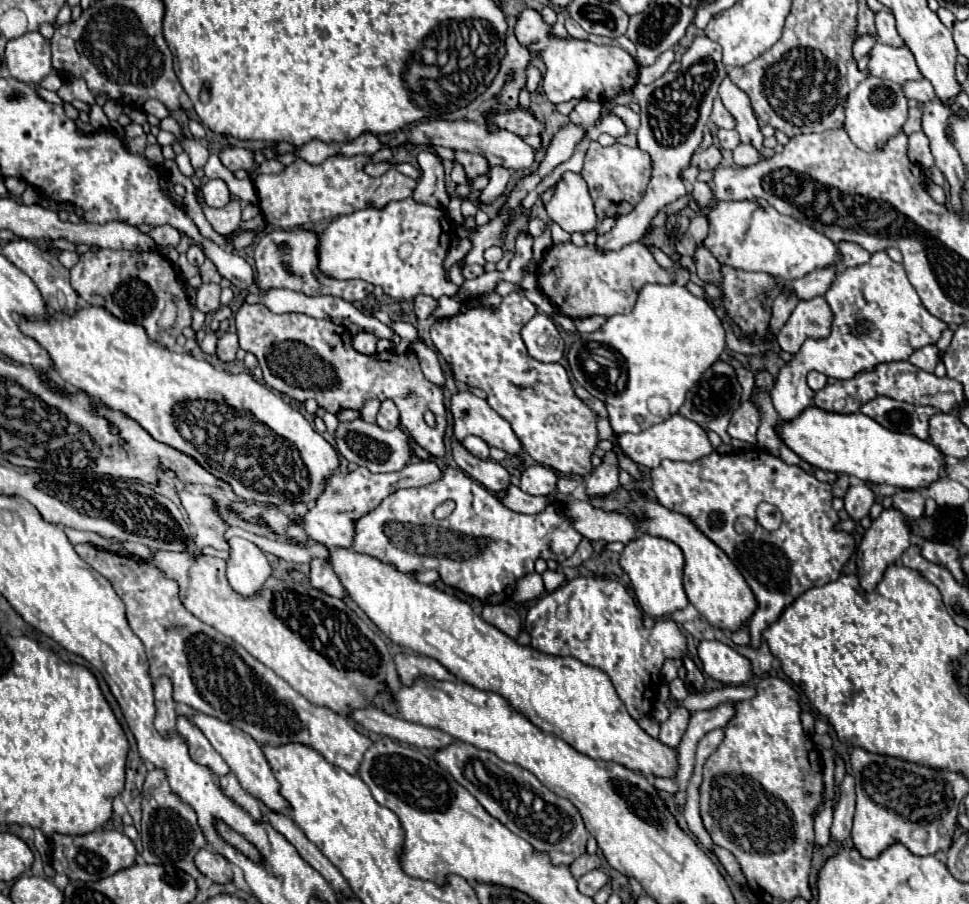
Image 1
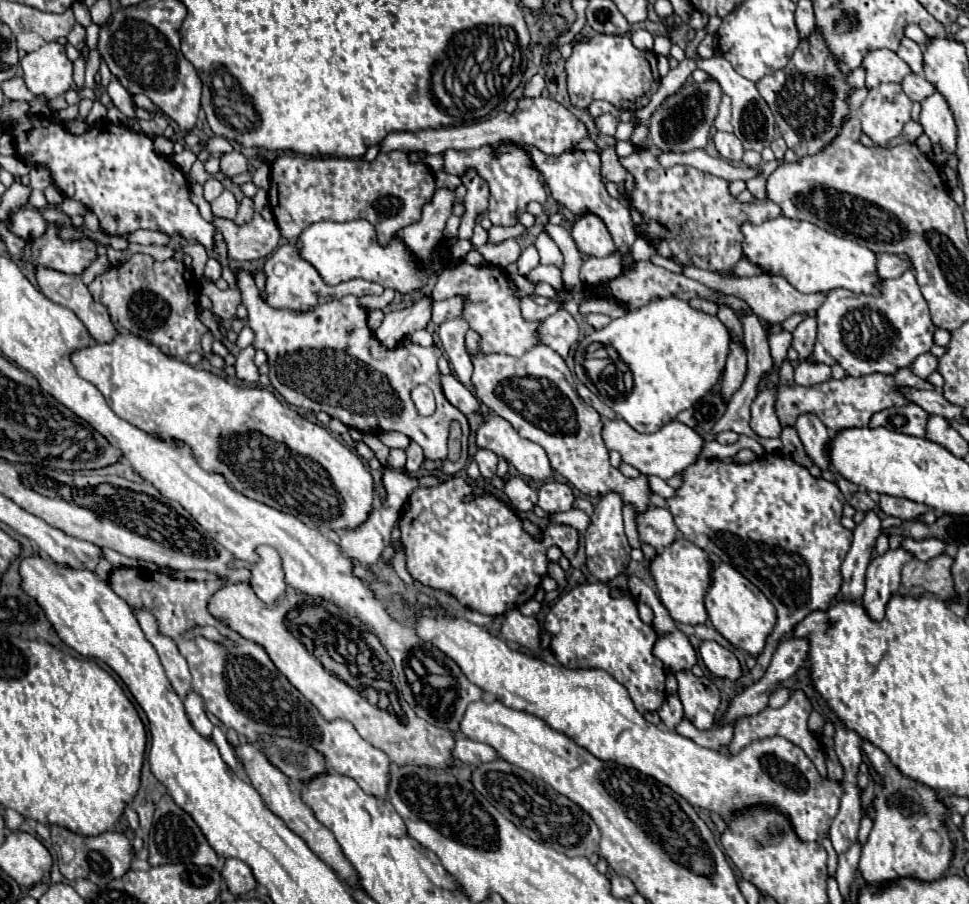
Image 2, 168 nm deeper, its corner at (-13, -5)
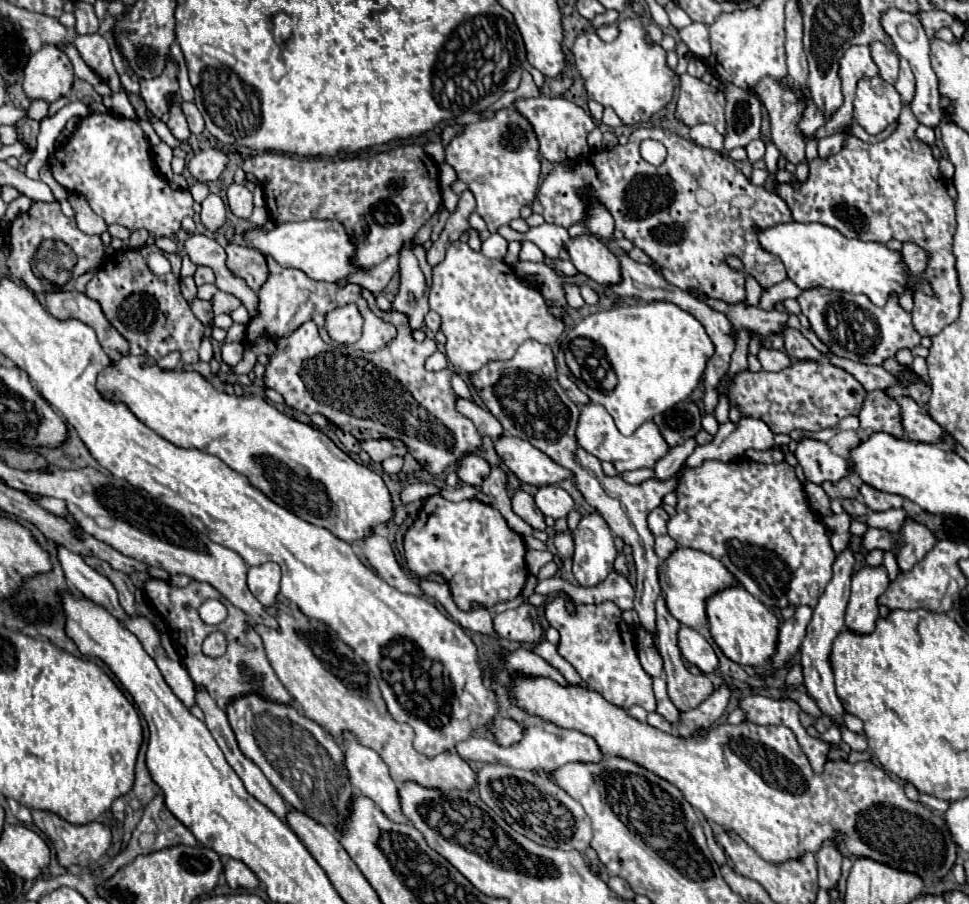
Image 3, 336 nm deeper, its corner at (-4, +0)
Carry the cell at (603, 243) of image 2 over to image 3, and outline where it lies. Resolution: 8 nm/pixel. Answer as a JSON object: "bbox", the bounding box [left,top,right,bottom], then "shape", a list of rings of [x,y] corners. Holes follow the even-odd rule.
{"bbox":[567,236,621,286],"shape":[[[593,236],[573,238],[567,244],[567,252],[573,266],[599,286],[615,286],[621,282],[619,258]]]}

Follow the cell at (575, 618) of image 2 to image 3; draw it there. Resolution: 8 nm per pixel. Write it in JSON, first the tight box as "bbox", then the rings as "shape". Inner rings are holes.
{"bbox":[545,594,655,712],"shape":[[[561,594],[545,604],[545,616],[553,628],[561,634],[559,654],[573,664],[579,676],[589,684],[591,690],[599,692],[607,702],[619,708],[633,704],[643,706],[647,712],[655,710],[655,696],[651,688],[651,676],[639,664],[631,626],[621,618],[621,610],[613,602],[577,606],[575,614],[565,610],[567,594]]]}

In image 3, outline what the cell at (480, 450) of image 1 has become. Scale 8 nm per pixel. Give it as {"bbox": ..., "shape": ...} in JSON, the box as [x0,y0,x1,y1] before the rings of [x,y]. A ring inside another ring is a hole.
{"bbox":[457,454,491,486],"shape":[[[479,454],[465,456],[457,466],[459,480],[469,486],[481,486],[481,482],[489,476],[489,472],[491,472],[491,468],[489,468],[487,460],[481,458]]]}

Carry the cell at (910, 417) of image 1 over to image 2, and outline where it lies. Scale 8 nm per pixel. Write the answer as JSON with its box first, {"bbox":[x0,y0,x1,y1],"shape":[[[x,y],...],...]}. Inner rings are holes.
{"bbox":[870,405,928,437],"shape":[[[918,405],[890,407],[878,411],[870,419],[870,427],[886,427],[914,437],[926,437],[926,423],[928,423],[928,413]]]}

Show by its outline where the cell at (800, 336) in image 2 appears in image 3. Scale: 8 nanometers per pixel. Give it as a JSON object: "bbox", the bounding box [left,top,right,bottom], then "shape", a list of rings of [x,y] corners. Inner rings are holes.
{"bbox":[785,328,821,360],"shape":[[[795,328],[785,330],[785,350],[795,360],[819,360],[821,352]]]}

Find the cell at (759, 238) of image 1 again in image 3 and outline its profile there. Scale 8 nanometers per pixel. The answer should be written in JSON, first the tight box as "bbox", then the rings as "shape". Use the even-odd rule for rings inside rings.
{"bbox":[759,224,935,306],"shape":[[[779,224],[775,228],[759,232],[759,242],[767,252],[773,252],[783,260],[789,280],[793,280],[801,290],[823,286],[839,292],[865,294],[875,306],[883,306],[891,294],[901,296],[907,288],[935,296],[933,288],[927,280],[923,280],[923,276],[909,272],[909,266],[905,264],[901,252],[889,250],[879,242],[845,238],[841,232],[825,224]]]}

